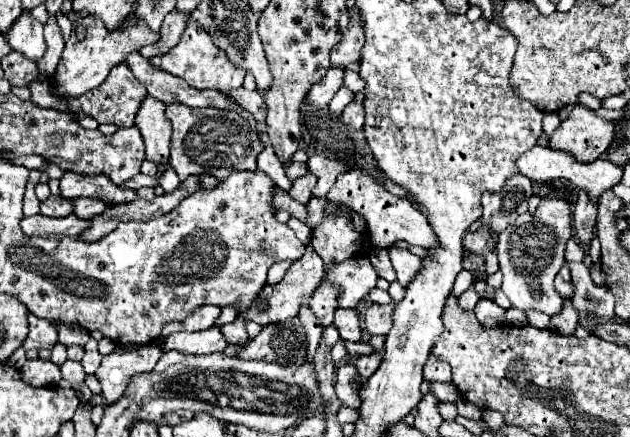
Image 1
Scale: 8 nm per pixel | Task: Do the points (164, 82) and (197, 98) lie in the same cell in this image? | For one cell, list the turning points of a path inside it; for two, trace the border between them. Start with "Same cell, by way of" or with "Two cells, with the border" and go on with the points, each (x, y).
Same cell, by way of (181, 92)

